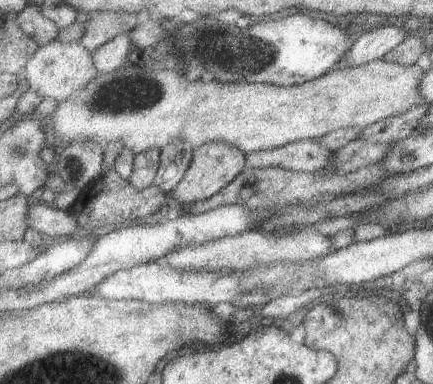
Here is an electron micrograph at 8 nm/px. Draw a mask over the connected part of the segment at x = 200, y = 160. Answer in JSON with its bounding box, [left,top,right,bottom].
[169,143,246,205]

